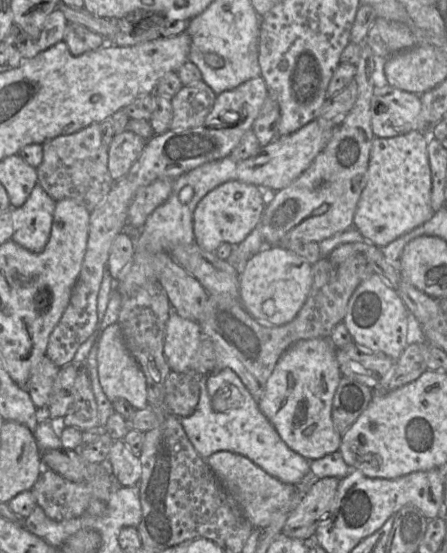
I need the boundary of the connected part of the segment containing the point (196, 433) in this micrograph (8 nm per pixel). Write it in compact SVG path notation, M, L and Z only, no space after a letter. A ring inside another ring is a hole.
M230 368L200 376L198 404L191 415L180 418L180 423L195 450L203 459L207 460L218 451L240 454L283 483L307 488L315 479L327 477L343 479L352 471L339 451L309 461L291 450L262 413L258 401L250 394L235 371ZM227 384L238 388L244 397L244 403L237 409L217 412L212 408L211 397L220 387Z

